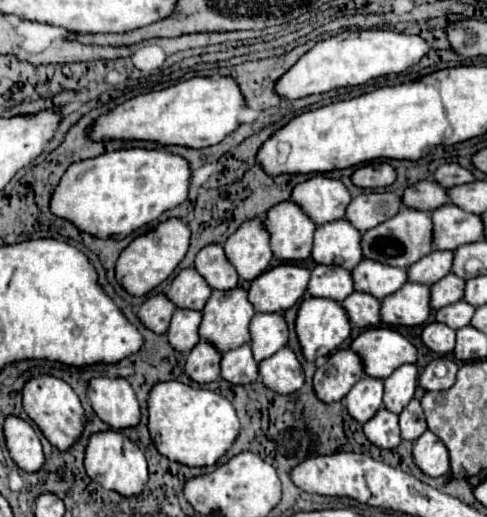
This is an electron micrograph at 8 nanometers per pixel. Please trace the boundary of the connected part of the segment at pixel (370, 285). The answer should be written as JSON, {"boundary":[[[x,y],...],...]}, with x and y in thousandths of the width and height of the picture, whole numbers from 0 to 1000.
{"boundary":[[[745,501],[729,520],[721,520],[721,536],[729,536],[729,563],[762,567],[766,574],[786,578],[828,555],[836,544],[836,524]]]}

